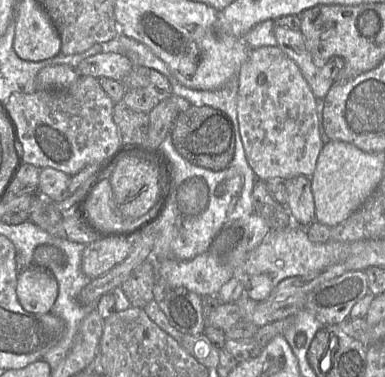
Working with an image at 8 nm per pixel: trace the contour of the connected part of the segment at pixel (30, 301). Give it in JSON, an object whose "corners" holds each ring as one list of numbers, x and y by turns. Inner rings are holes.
{"corners":[[32,265,19,271,16,294,25,311,46,314,57,299,58,283,50,270]]}

